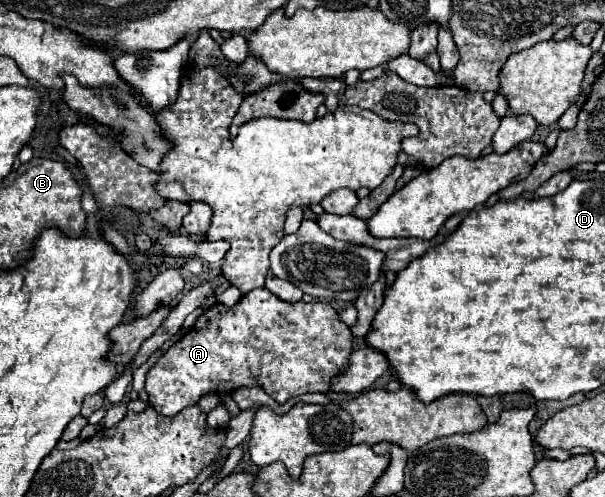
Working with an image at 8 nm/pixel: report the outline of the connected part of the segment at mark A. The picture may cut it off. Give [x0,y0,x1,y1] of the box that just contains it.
[146,288,352,416]

